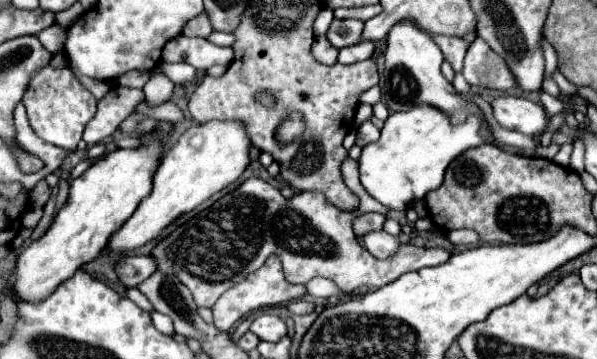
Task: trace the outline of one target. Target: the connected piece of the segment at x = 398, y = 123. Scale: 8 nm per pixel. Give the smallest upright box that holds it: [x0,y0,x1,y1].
[359,106,485,210]

